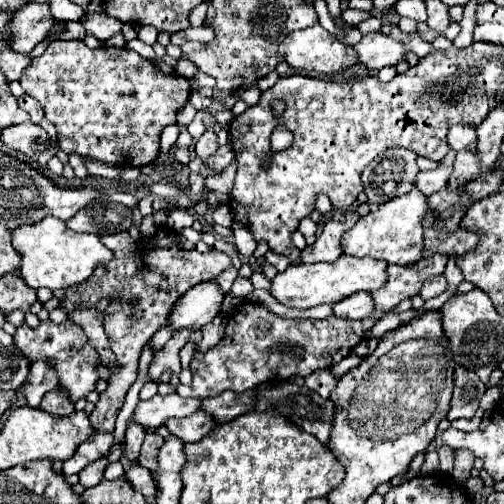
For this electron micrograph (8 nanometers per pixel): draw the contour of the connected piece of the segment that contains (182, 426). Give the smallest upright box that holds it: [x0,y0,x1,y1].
[164,410,216,442]

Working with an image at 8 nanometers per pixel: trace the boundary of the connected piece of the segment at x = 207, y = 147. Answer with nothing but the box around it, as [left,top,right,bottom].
[196,130,218,160]

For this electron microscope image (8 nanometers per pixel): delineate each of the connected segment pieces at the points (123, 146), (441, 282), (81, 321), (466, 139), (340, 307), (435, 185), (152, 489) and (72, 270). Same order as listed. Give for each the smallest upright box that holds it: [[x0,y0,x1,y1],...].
[[20,40,190,168],[420,274,446,300],[68,310,118,372],[446,126,476,152],[332,292,374,320],[414,164,452,196],[124,464,158,500],[12,216,114,290]]

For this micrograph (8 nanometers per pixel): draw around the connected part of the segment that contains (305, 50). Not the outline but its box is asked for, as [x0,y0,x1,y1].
[278,24,356,74]

